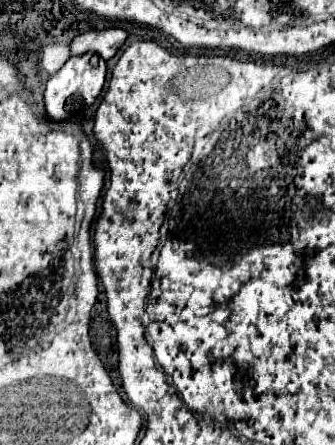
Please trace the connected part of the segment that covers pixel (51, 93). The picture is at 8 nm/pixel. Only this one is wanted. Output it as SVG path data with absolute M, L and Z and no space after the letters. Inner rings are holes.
M86 53L86 55L80 55L80 57L70 57L64 63L64 67L56 75L52 75L46 83L46 91L44 91L46 113L56 121L64 121L64 119L70 119L74 113L92 107L94 101L102 93L104 81L106 81L104 59L100 59L94 53Z

